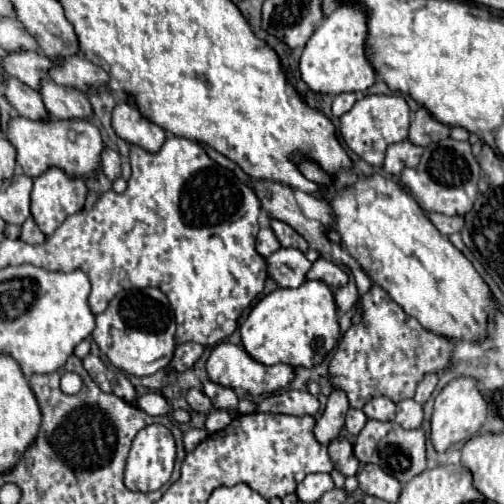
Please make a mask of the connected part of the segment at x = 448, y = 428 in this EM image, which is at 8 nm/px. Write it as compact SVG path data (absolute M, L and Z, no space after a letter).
M459 377L453 379L449 385L443 387L443 391L435 397L435 411L431 417L431 441L437 449L437 453L445 453L451 445L463 443L477 435L487 415L487 403L477 387L477 381L473 377Z

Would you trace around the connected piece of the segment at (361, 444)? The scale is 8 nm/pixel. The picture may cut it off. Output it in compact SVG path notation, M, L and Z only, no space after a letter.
M367 421L363 431L355 439L355 457L361 463L373 463L385 469L385 473L397 477L399 483L411 481L415 475L419 475L427 467L425 457L425 431L423 429L403 429L395 421Z

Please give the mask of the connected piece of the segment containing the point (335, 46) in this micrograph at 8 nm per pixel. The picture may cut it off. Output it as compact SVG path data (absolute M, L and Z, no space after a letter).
M359 3L341 5L325 17L325 21L313 31L299 59L299 73L309 89L323 95L367 91L367 87L375 83L375 71L365 57L365 35L367 15Z

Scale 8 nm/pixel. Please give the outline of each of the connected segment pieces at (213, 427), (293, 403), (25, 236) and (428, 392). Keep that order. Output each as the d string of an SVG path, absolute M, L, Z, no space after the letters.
M211 409L207 413L207 419L205 419L205 429L209 433L215 433L215 431L221 431L225 429L239 413L229 413L229 411L223 411L223 409Z
M283 391L269 395L257 403L257 413L283 413L283 415L315 415L319 401L307 391Z
M29 217L23 225L21 225L21 239L29 245L39 245L41 241L45 241L45 235L37 229L37 223L33 221L33 217Z
M425 375L425 379L419 383L417 393L415 393L415 397L413 397L413 399L415 399L417 403L425 405L425 401L433 395L435 387L437 387L437 375Z

